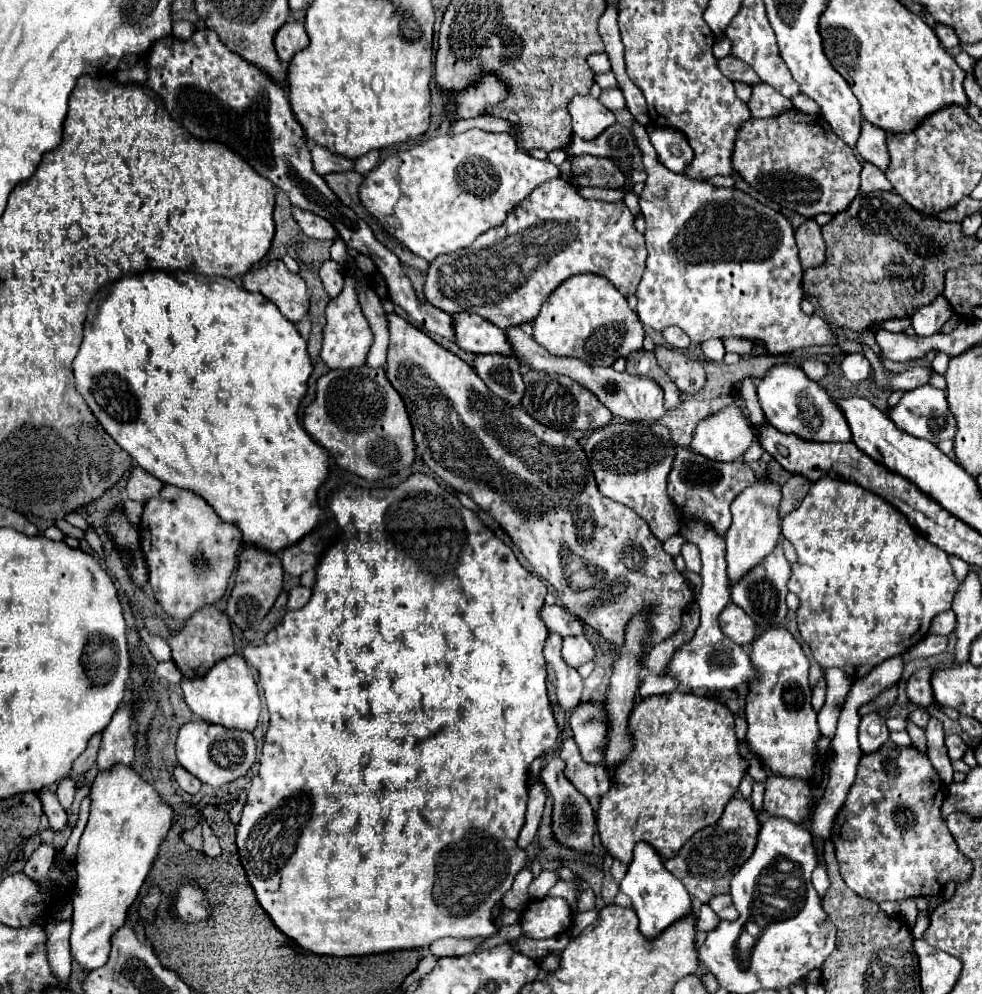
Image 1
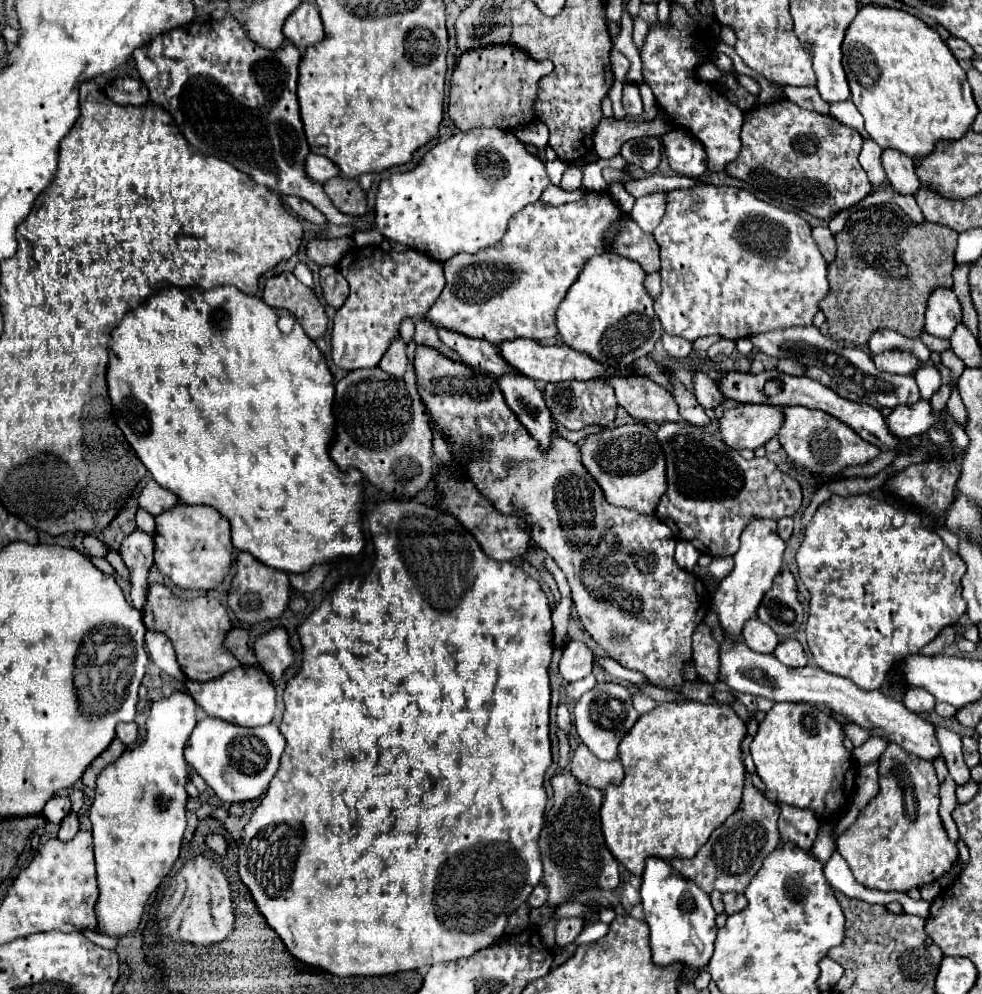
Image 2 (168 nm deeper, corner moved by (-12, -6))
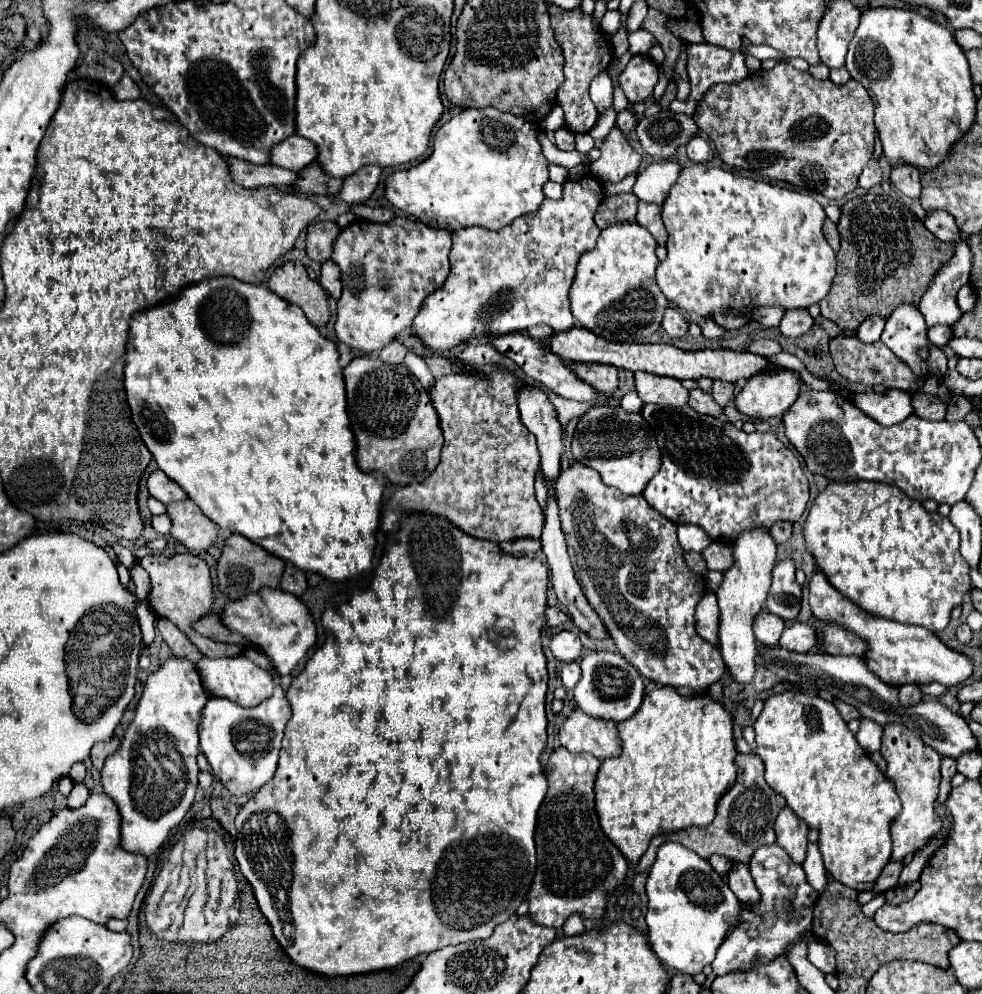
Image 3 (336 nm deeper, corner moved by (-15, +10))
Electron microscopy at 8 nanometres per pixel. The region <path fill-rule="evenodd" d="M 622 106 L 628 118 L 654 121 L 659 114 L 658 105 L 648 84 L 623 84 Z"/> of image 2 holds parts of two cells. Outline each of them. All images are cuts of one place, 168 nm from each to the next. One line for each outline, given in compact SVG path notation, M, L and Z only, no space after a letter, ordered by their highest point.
M639 84L639 92L643 102L643 112L640 119L643 121L654 121L659 114L658 105L652 89L648 84Z
M623 84L622 106L628 118L639 119L643 112L643 102L637 84Z

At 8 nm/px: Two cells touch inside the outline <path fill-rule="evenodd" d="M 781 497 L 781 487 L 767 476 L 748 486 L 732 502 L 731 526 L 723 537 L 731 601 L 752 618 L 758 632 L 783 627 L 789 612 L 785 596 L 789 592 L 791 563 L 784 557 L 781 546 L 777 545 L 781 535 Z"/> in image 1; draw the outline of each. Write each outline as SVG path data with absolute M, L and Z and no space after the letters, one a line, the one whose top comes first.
M762 477L753 486L748 486L731 505L731 526L724 535L726 575L729 587L733 587L774 551L781 535L781 518L779 506L781 487L773 483L769 477Z
M776 545L774 551L768 557L753 568L751 572L745 574L740 582L731 587L731 601L744 609L745 614L756 623L758 632L769 630L770 628L783 627L784 620L787 619L788 608L785 596L788 591L788 580L791 575L791 563L784 557L781 546Z

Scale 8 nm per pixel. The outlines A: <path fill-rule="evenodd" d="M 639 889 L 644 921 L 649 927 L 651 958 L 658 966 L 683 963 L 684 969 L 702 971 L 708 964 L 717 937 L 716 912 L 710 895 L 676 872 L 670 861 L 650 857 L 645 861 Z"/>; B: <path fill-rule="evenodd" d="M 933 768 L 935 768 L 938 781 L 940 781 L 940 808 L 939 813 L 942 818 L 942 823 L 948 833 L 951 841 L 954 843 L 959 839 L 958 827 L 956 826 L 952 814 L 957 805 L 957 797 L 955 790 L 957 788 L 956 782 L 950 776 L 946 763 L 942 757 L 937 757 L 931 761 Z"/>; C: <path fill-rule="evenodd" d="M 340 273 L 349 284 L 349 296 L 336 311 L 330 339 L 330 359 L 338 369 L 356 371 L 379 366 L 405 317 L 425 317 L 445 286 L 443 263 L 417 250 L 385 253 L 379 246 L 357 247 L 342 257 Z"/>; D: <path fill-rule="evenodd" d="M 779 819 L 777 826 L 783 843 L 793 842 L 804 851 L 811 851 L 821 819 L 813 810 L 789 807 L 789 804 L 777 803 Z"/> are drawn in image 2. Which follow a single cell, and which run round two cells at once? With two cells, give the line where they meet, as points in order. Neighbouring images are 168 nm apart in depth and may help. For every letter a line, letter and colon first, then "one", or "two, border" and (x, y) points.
A: one
B: one
C: one
D: one

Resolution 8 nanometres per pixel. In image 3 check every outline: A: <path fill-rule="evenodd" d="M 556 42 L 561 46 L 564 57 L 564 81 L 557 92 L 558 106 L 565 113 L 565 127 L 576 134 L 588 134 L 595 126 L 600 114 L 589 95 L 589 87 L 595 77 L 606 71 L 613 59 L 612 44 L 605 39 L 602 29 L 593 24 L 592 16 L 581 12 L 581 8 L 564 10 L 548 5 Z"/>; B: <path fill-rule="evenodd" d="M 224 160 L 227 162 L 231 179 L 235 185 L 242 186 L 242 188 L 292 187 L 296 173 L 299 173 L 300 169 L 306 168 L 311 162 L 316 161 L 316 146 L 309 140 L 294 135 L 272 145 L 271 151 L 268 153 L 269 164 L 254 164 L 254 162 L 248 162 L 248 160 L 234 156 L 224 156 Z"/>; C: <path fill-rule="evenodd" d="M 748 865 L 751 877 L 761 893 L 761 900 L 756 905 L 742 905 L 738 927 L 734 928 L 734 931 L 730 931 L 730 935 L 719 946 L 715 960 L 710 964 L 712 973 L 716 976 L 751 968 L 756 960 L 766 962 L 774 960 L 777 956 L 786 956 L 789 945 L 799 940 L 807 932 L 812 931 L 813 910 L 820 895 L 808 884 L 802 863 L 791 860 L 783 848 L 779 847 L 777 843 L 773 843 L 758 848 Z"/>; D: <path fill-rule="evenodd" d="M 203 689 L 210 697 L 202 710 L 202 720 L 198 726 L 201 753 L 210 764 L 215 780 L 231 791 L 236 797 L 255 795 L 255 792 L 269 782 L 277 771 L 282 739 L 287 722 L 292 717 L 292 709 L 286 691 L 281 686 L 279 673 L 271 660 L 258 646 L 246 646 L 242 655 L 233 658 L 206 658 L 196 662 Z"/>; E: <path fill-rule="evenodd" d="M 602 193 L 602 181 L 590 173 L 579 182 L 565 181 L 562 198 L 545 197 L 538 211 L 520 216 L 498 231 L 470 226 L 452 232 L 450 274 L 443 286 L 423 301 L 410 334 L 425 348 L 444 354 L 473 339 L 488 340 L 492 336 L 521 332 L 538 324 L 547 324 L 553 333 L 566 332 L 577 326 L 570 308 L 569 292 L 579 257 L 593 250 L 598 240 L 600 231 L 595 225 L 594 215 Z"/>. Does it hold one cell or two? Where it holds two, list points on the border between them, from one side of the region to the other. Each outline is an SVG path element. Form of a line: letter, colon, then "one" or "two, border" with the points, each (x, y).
A: one
B: two, border (270, 163), (285, 167), (295, 173)
C: one
D: two, border (242, 655), (270, 674), (271, 694), (253, 706), (243, 706), (226, 697), (210, 697)
E: one

